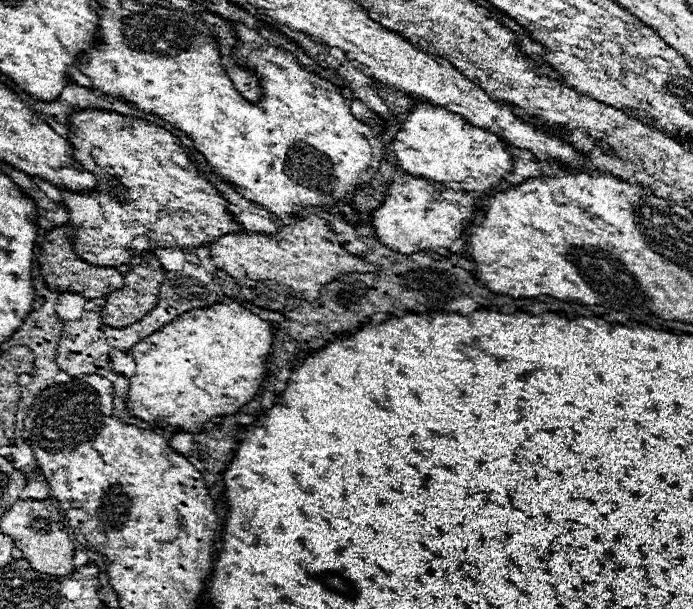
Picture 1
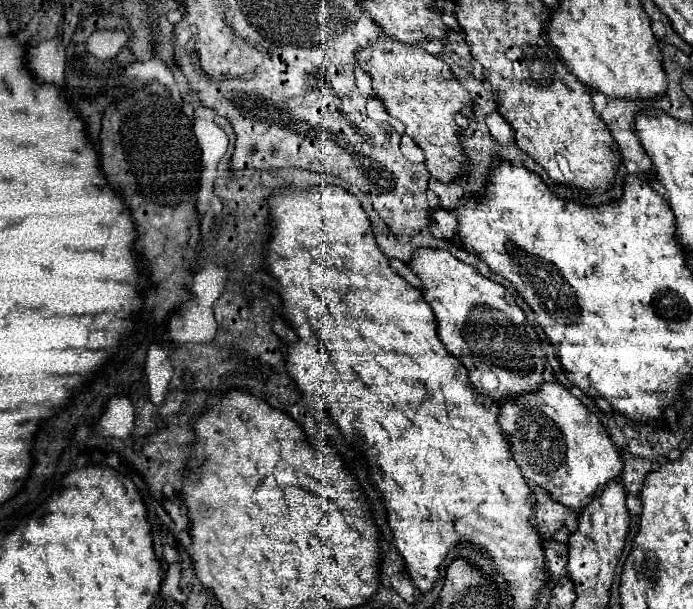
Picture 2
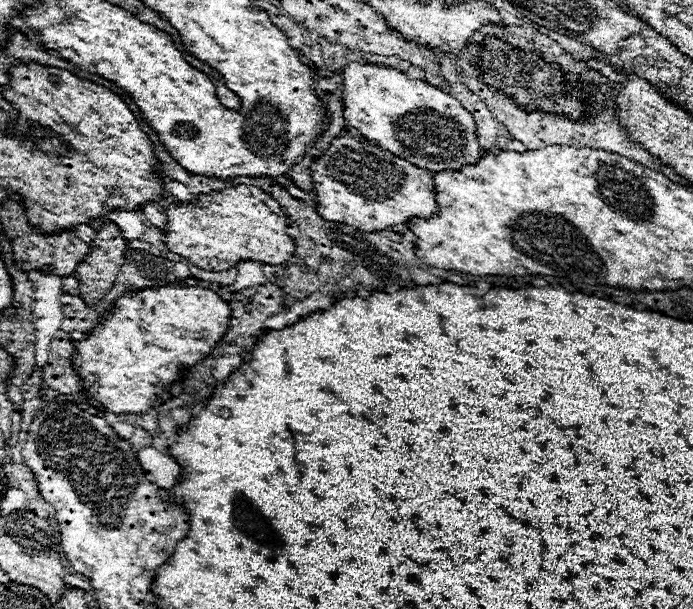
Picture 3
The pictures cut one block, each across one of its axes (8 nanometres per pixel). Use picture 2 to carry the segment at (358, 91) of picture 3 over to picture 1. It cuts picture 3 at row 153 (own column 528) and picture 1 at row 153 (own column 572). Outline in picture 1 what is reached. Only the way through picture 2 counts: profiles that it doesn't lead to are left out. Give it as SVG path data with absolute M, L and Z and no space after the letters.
M418 102L408 118L402 120L402 128L392 148L396 152L398 164L408 174L424 180L436 180L440 184L464 182L466 192L494 190L512 172L514 162L504 144L494 134L468 124L442 106L424 102Z

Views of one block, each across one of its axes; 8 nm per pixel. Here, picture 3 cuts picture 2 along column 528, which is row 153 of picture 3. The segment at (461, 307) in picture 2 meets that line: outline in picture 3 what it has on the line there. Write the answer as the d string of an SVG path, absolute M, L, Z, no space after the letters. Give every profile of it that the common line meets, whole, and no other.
M340 136L334 144L312 164L314 192L318 200L318 214L328 222L350 224L362 232L380 232L398 224L408 224L410 218L432 218L438 212L438 202L434 194L434 178L428 170L416 168L410 162L370 144L366 138Z

